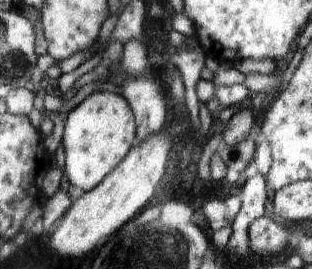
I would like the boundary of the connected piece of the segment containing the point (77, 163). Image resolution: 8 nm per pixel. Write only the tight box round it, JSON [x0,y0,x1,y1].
[62,91,136,191]

